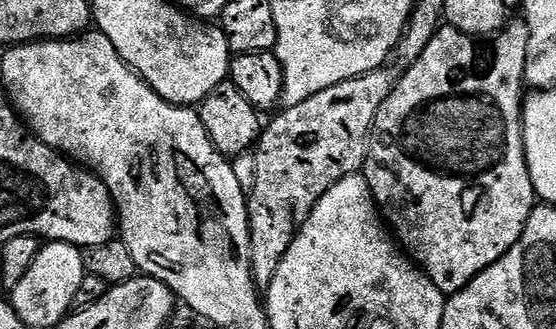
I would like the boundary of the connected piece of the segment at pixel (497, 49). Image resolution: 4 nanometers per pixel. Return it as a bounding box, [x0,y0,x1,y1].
[362,19,538,297]

